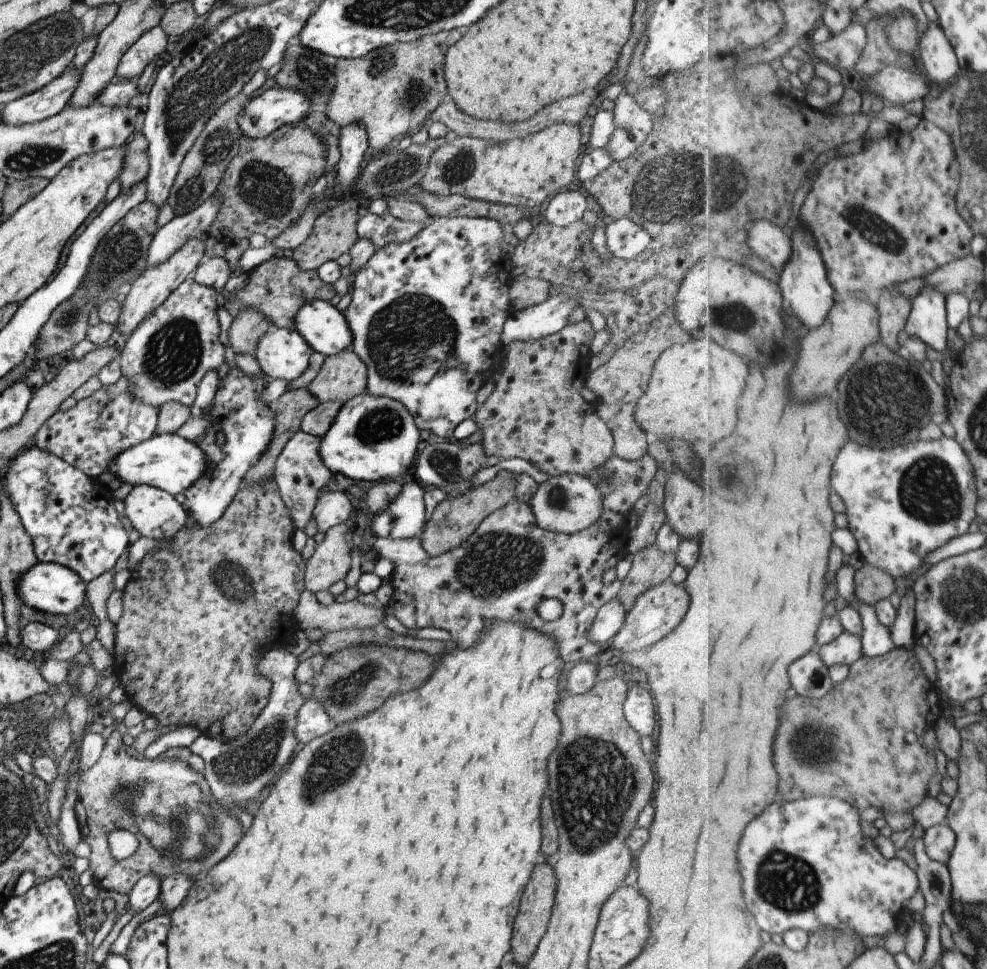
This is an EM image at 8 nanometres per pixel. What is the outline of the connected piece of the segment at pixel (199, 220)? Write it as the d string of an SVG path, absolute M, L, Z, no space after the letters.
M213 193L198 208L185 215L175 216L158 229L146 254L146 267L164 264L178 248L190 238L203 238L212 229L216 216L220 214L220 198Z

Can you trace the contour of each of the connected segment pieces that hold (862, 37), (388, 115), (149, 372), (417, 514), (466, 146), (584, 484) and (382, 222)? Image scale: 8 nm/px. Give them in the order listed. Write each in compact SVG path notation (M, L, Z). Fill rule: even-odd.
M856 21L843 34L832 37L824 43L815 43L812 48L816 56L826 60L840 70L853 70L860 62L868 46L866 25Z
M442 30L410 42L394 42L362 58L337 59L336 86L326 105L326 116L340 128L364 124L370 156L379 155L398 136L409 136L429 123L428 116L448 96L444 74L446 52L462 38L462 30Z
M191 275L170 293L162 306L152 310L138 324L138 328L126 340L122 354L118 358L122 376L132 382L130 392L134 394L134 398L142 400L144 404L156 406L158 409L166 402L178 402L188 407L194 404L198 384L204 378L204 374L208 370L218 370L226 360L224 339L216 313L218 300L219 296L214 288L198 284Z
M416 478L404 482L401 487L388 508L374 514L371 530L376 537L412 538L425 528L427 522L423 496L427 488Z
M570 122L554 123L524 138L501 142L451 134L432 152L420 188L438 196L464 195L520 210L543 206L575 180L580 138L579 126Z
M574 473L548 477L538 485L529 505L540 528L564 534L572 534L592 526L596 520L600 520L605 507L598 486L588 476Z
M362 211L356 223L358 238L366 238L378 249L396 242L400 244L416 236L423 228L420 222L403 221L386 212L378 216L367 211Z

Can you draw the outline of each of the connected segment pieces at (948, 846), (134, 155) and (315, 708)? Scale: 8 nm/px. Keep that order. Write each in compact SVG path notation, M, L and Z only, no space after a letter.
M946 822L927 829L924 837L928 854L934 860L950 866L952 855L955 853L958 844L956 830Z
M136 132L124 150L124 164L119 176L121 192L126 192L132 188L132 184L136 186L145 180L149 170L148 140L142 132Z
M307 698L298 710L298 718L296 718L296 726L294 726L294 736L298 738L298 744L306 744L310 740L332 729L333 720L324 712L324 708L314 702L312 698Z

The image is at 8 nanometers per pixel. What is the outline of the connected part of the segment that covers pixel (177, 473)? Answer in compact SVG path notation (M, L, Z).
M162 433L154 434L148 440L124 450L116 458L112 458L106 470L114 474L120 482L133 486L148 485L161 488L175 496L190 488L198 478L202 478L208 468L206 468L206 454L198 444L176 433Z

